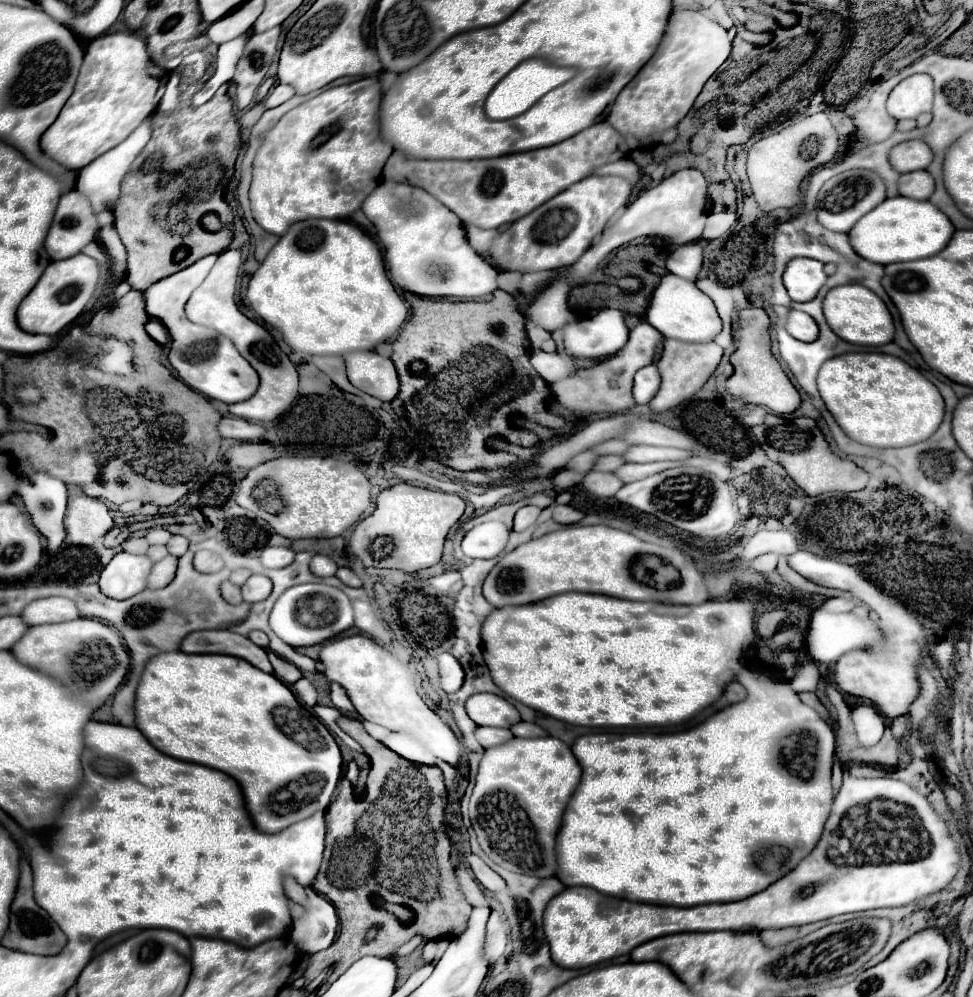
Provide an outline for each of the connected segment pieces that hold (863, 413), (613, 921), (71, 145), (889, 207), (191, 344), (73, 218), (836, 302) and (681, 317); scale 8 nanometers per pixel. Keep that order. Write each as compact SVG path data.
M848 352L826 360L818 370L818 392L840 428L856 442L874 448L902 448L928 440L944 418L944 398L938 388L904 360L880 352Z
M572 886L554 896L548 902L548 908L544 912L544 934L550 944L552 960L562 968L586 968L622 954L628 954L632 948L654 940L652 938L652 906L656 904L640 904L640 902L626 902L620 898L604 896L594 888L586 886Z
M114 32L92 40L72 96L40 140L42 152L70 170L84 168L154 114L166 80L168 72L152 62L146 42L136 34Z
M906 196L886 198L872 212L862 216L854 228L848 232L850 244L856 254L876 264L894 264L934 256L946 248L954 234L954 226L944 212L940 212L928 200L912 200Z
M216 254L204 256L198 262L194 262L192 266L168 276L168 278L158 280L156 284L152 284L144 290L144 300L146 300L146 312L150 316L156 316L168 328L168 332L172 336L168 360L170 360L172 368L176 370L176 376L182 382L186 382L190 388L200 392L202 396L208 396L212 400L220 400L226 404L234 404L234 402L248 400L256 392L256 388L258 388L256 370L240 356L240 352L234 348L234 344L226 336L222 336L220 332L216 332L212 328L190 322L184 314L184 304L188 302L194 288L198 288L202 284L202 280L208 276L216 258L218 258Z
M72 190L60 198L44 248L52 260L76 256L98 234L98 222L88 200Z
M846 284L832 288L824 298L824 316L832 332L836 332L836 336L852 344L882 346L892 342L894 338L894 324L886 304L872 290L860 284Z
M666 274L662 276L660 284L656 286L650 308L646 312L646 320L664 336L664 338L676 338L684 342L712 342L714 336L720 332L722 322L720 316L708 296L696 288L694 282L688 282L680 276Z

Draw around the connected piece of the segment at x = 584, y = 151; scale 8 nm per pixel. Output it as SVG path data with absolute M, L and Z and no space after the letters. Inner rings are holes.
M598 122L560 144L490 160L426 162L410 158L406 160L400 152L394 152L384 166L384 178L410 182L412 186L424 188L454 214L458 214L458 218L466 224L476 224L478 228L498 228L502 224L516 222L520 216L526 216L552 196L560 194L564 188L592 174L598 166L622 160L626 156L628 146L624 144L624 138L608 122ZM440 170L446 170L442 180Z

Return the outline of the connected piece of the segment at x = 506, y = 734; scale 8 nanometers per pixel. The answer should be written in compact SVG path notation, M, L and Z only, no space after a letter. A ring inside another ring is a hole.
M476 728L476 740L482 748L492 748L504 744L512 738L512 732L506 728Z

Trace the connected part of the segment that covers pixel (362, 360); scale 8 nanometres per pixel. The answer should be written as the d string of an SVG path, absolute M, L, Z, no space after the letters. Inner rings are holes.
M350 352L344 356L348 380L358 390L382 400L392 402L398 394L398 374L390 358L376 352Z

